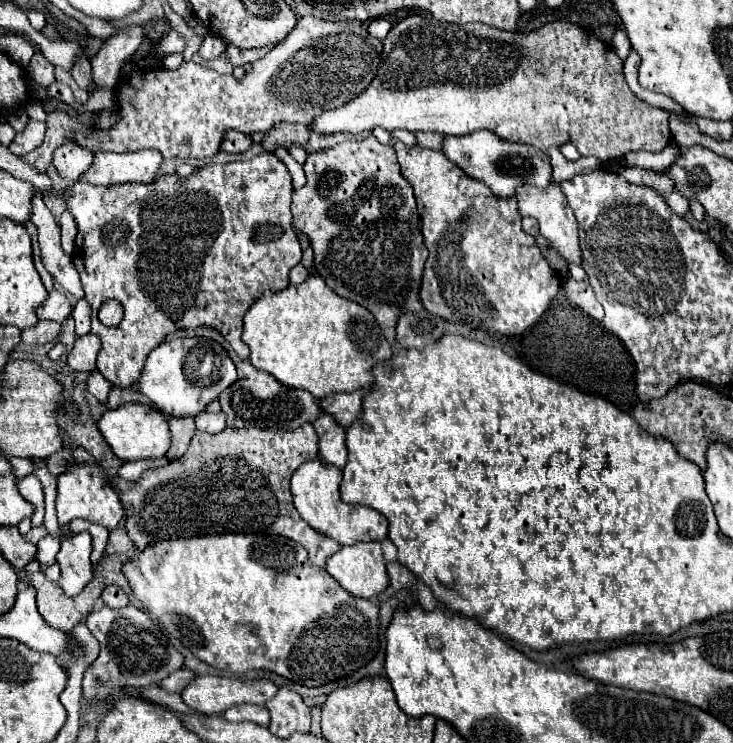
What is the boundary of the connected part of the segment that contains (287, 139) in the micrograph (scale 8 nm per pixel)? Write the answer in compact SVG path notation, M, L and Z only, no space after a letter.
M278 122L274 128L270 128L264 134L262 146L268 152L274 152L276 146L288 146L288 144L300 144L304 146L308 140L308 128L302 124L288 124L288 122Z

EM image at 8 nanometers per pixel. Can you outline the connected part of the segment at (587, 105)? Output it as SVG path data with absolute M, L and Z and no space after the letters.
M408 16L390 28L384 40L380 70L366 92L342 108L320 114L314 120L312 130L320 134L362 134L380 126L390 132L400 128L408 132L440 132L446 136L492 130L504 140L530 144L542 152L548 152L552 146L572 142L582 156L616 162L622 160L626 152L664 150L672 140L668 124L670 120L666 110L652 108L630 92L622 76L622 60L616 52L596 38L594 32L588 32L578 24L554 20L534 32L522 34L480 22L454 26L448 22L434 24L430 18Z

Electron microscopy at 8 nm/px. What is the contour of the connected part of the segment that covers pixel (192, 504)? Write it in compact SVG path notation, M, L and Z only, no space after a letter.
M304 424L292 432L268 432L258 428L236 428L228 426L220 434L206 434L196 430L188 452L176 462L162 468L150 468L142 474L138 484L120 480L118 494L126 506L126 532L130 540L144 548L156 540L178 538L178 536L200 536L200 534L224 534L224 532L268 532L276 536L286 536L300 542L310 556L314 566L324 568L326 558L330 558L340 544L322 532L316 532L308 522L304 522L292 504L290 482L292 474L308 460L318 456L318 436L312 424Z

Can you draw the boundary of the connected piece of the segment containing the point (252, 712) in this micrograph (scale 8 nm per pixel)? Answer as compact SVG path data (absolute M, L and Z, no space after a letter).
M238 704L238 706L232 706L224 712L224 718L228 722L234 722L234 720L262 720L266 722L264 726L268 726L268 710L264 706L256 706L256 704Z

